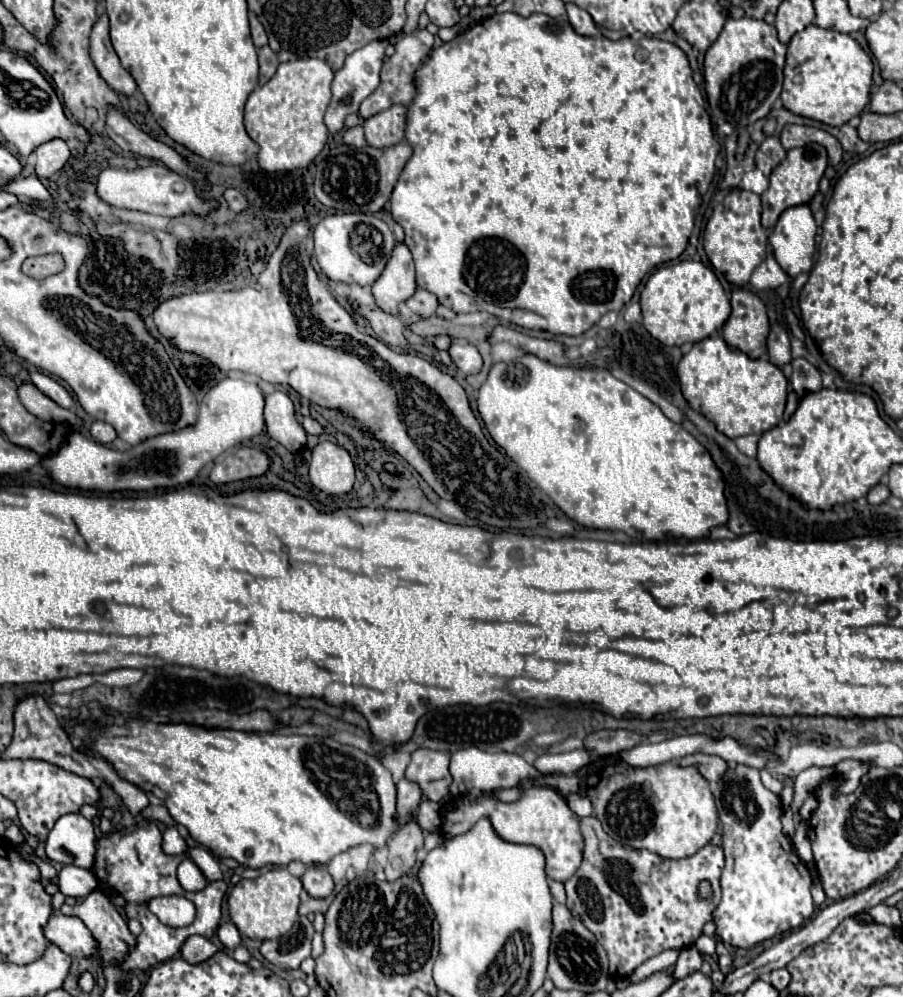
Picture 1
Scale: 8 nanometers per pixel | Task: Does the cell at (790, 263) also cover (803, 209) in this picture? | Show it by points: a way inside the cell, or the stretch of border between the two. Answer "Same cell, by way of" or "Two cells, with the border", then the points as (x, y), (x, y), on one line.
Same cell, by way of (795, 235)

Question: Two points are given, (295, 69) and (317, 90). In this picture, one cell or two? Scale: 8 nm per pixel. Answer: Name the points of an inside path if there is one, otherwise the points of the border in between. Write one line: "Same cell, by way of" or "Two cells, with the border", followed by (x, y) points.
Same cell, by way of (305, 93), (318, 93)

